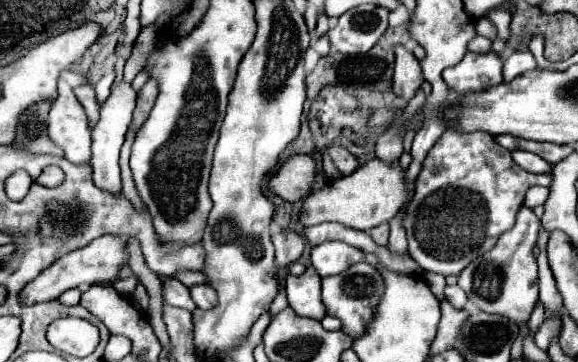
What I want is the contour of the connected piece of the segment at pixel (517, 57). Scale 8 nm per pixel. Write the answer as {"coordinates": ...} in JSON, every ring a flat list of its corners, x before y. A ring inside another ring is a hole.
{"coordinates":[[516,50,512,52,506,60,504,60,504,66,502,66,502,74,504,74,504,80,506,82,512,82,518,74,524,74,528,70,536,68,536,60,534,56,528,52,528,50]]}

